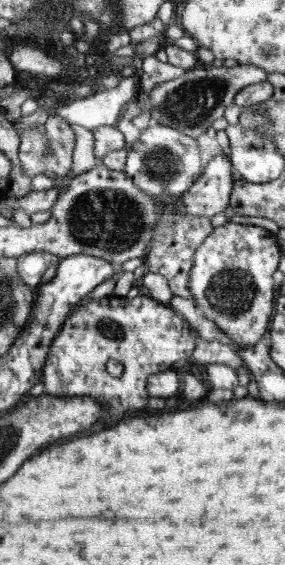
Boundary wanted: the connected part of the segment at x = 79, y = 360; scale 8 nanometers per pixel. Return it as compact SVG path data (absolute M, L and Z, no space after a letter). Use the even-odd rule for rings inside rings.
M111 294L99 300L86 299L66 317L51 342L41 377L45 387L44 393L57 397L91 397L106 407L105 419L120 421L125 419L125 413L129 411L147 410L150 397L146 390L148 377L171 369L169 365L175 368L179 364L188 364L195 344L196 336L188 321L173 311L170 305L162 304L156 299L140 294L133 298ZM111 359L123 365L121 376L112 377L107 372L106 365Z

